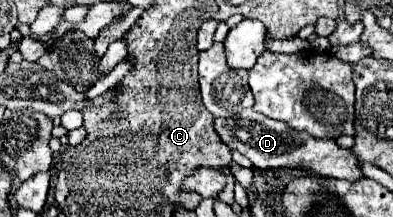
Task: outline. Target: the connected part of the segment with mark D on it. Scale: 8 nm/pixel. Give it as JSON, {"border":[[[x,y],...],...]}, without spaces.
{"border":[[[243,109],[239,115],[231,119],[215,119],[215,131],[229,149],[237,149],[239,153],[243,153],[253,163],[253,167],[261,171],[309,169],[323,177],[347,181],[357,181],[365,177],[361,171],[361,159],[357,159],[357,155],[351,149],[339,147],[333,139],[315,139],[303,131],[295,131],[287,127],[287,123],[269,119],[253,109]]]}

